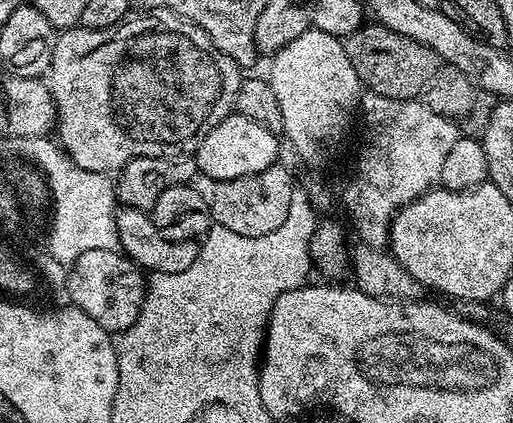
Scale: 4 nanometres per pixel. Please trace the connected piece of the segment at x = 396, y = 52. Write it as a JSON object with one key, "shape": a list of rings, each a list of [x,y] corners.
{"shape":[[[379,23],[361,25],[350,36],[343,38],[343,43],[346,55],[350,55],[350,63],[354,63],[354,71],[358,71],[361,86],[390,99],[410,101],[419,98],[442,64],[439,55],[430,51],[430,47],[406,35],[398,35]]]}

